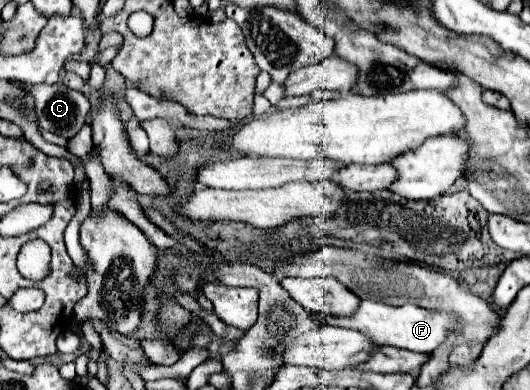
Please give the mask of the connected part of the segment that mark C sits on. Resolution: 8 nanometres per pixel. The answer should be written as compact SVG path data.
M23 84L33 100L39 126L43 130L55 132L65 138L73 138L79 128L87 122L89 100L77 92L67 88L65 84Z

